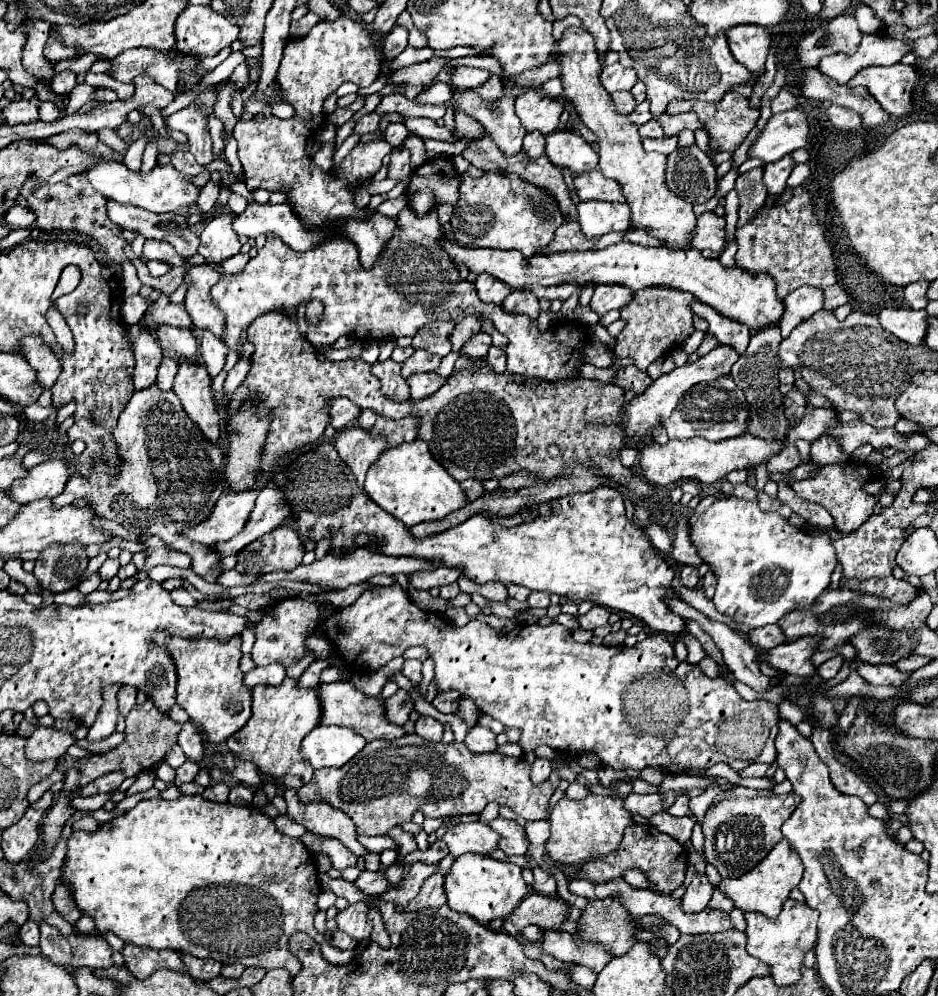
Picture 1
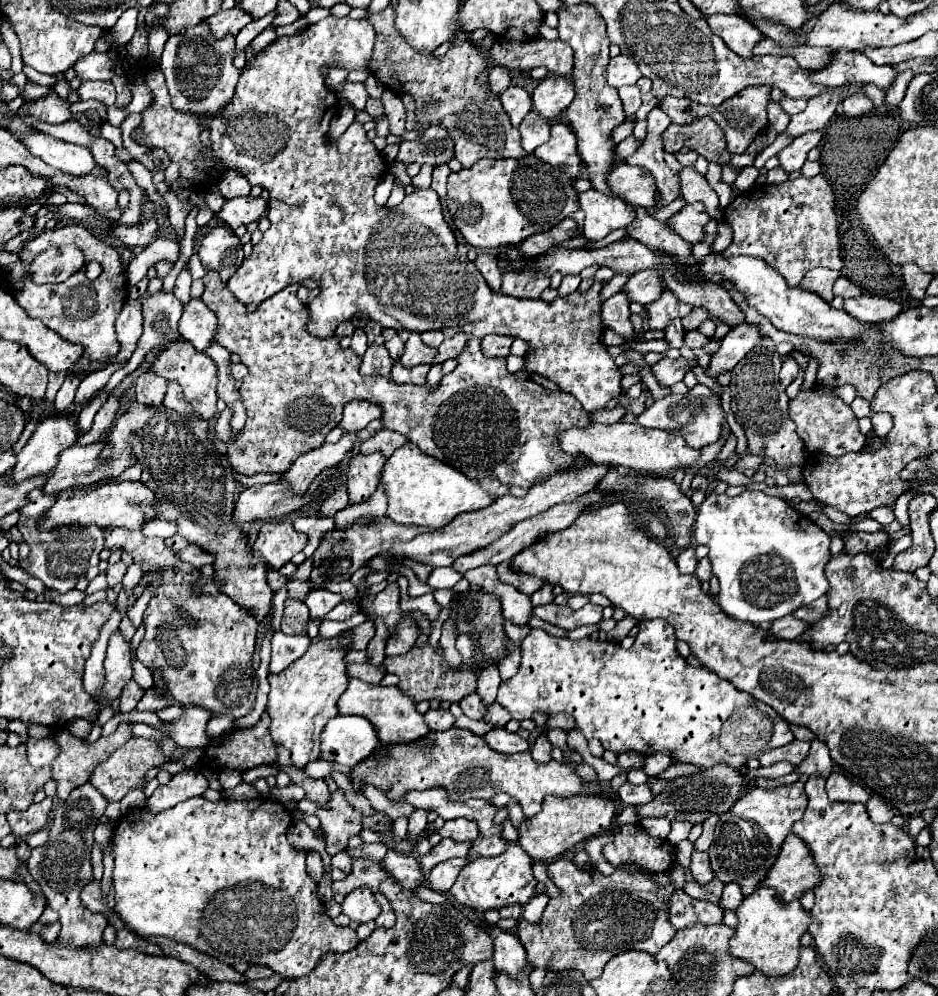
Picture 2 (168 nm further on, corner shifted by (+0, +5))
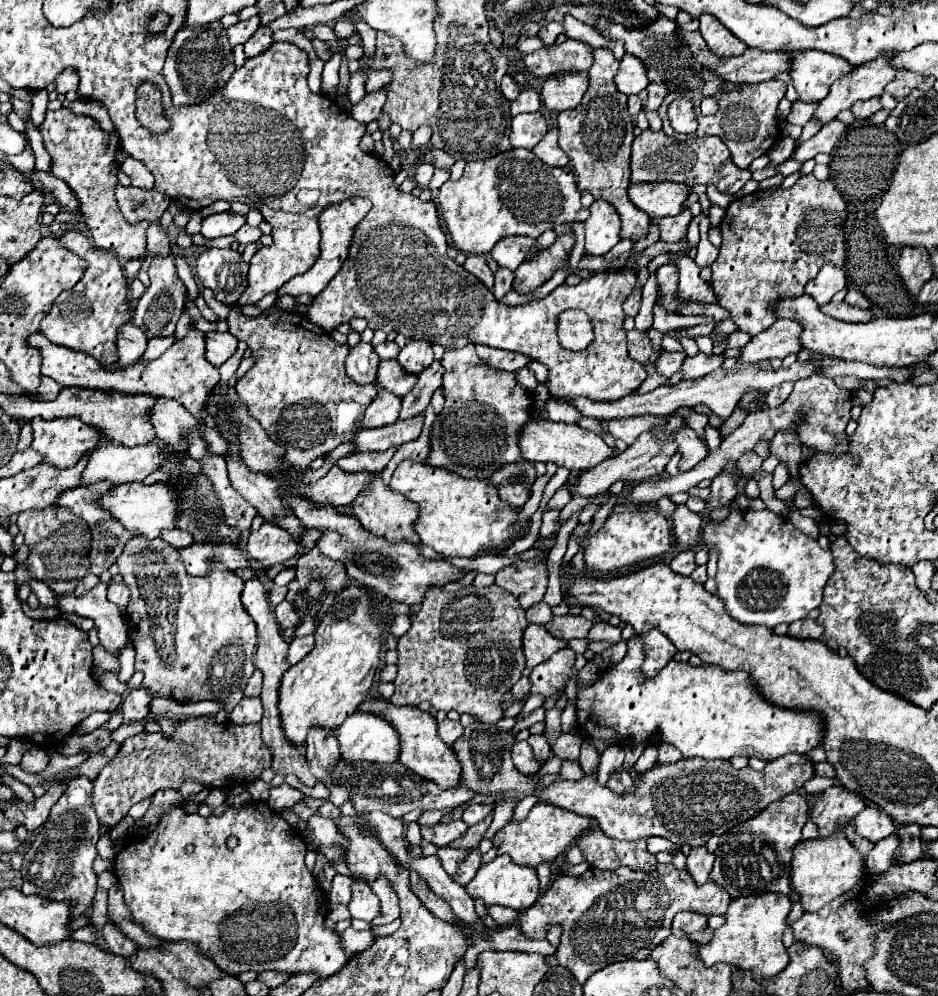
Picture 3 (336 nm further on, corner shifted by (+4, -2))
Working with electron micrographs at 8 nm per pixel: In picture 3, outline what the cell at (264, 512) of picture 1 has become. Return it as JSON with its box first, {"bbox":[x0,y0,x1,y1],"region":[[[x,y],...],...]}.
{"bbox":[351,413,423,451],"region":[[[423,413],[411,419],[397,419],[395,423],[377,427],[377,429],[361,429],[355,433],[351,445],[353,451],[387,451],[391,445],[403,445],[421,435]]]}

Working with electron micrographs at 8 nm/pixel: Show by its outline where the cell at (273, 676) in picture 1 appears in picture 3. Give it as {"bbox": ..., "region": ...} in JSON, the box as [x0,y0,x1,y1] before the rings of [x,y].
{"bbox":[287,635,315,665],"region":[[[309,635],[309,637],[301,637],[301,639],[293,639],[291,643],[289,643],[289,651],[287,651],[287,663],[289,665],[295,665],[295,663],[299,663],[311,649],[313,649],[313,645],[315,645],[315,639],[313,639],[313,635]]]}

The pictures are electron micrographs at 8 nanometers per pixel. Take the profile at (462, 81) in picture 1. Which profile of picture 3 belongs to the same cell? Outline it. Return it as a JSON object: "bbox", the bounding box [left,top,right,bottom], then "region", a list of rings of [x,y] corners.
{"bbox":[501,75,521,101],"region":[[[505,75],[505,77],[501,79],[501,91],[503,91],[503,95],[505,95],[507,101],[513,101],[513,99],[521,93],[521,87],[513,81],[513,77]]]}

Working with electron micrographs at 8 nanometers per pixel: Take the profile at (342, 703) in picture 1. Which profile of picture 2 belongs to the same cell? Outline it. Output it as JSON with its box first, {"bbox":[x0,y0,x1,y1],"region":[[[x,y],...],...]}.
{"bbox":[339,678,431,744],"region":[[[351,678],[345,694],[339,700],[339,714],[359,714],[371,720],[383,744],[411,744],[431,732],[423,714],[417,712],[417,702],[405,692],[401,692],[399,686],[367,684],[363,680]]]}

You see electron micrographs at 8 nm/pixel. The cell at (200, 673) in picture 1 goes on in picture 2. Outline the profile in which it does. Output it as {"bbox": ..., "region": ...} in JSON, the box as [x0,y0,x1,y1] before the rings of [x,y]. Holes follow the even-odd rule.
{"bbox":[123,532,259,718],"region":[[[125,532],[123,550],[127,550],[133,556],[135,564],[141,564],[143,574],[149,570],[159,570],[159,574],[153,578],[159,580],[157,590],[151,596],[151,602],[145,608],[143,614],[143,626],[145,636],[137,648],[137,658],[151,670],[159,668],[161,676],[167,684],[169,694],[183,706],[201,706],[209,710],[213,716],[219,714],[233,714],[235,718],[241,718],[251,712],[255,704],[257,694],[257,678],[255,670],[251,668],[251,660],[255,654],[255,640],[257,640],[257,628],[259,622],[249,610],[243,610],[239,604],[235,604],[223,590],[221,580],[215,578],[203,578],[201,570],[195,566],[179,560],[175,552],[165,544],[163,538],[147,538],[141,532]],[[185,612],[185,614],[183,614]],[[189,620],[193,620],[197,626],[189,626]],[[177,624],[181,624],[177,628]]]}

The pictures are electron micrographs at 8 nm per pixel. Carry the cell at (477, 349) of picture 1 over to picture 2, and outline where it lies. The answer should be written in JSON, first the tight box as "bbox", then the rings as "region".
{"bbox":[481,336,513,358],"region":[[[485,336],[483,342],[481,342],[483,354],[493,356],[493,358],[497,358],[497,356],[505,358],[505,356],[509,356],[511,344],[513,344],[511,336]]]}

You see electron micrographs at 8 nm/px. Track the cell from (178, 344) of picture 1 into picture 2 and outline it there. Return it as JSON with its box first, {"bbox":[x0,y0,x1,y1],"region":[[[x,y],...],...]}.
{"bbox":[103,292,183,392],"region":[[[155,292],[149,298],[143,298],[143,336],[139,338],[139,348],[133,358],[121,369],[113,373],[103,390],[111,392],[128,374],[135,371],[143,358],[155,346],[169,346],[179,340],[177,322],[183,314],[183,304],[175,298],[173,292]]]}

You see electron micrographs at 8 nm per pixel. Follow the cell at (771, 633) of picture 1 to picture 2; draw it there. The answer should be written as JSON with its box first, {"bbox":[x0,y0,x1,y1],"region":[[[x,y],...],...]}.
{"bbox":[771,616,809,640],"region":[[[783,616],[773,622],[771,632],[783,640],[797,640],[807,628],[809,628],[809,624],[805,624],[803,620],[797,620],[793,616]]]}

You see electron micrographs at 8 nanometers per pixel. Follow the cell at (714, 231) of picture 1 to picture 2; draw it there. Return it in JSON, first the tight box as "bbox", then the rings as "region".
{"bbox":[669,202,711,244],"region":[[[693,202],[693,204],[685,204],[679,212],[675,212],[669,218],[669,224],[673,228],[673,232],[677,232],[683,240],[695,244],[703,238],[703,228],[711,218],[707,216],[703,204]]]}

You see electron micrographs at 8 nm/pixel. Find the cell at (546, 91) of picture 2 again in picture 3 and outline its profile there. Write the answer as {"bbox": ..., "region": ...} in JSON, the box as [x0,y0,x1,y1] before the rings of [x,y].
{"bbox":[541,73,587,111],"region":[[[563,73],[559,77],[549,77],[541,89],[541,101],[551,111],[575,109],[587,91],[585,73]]]}

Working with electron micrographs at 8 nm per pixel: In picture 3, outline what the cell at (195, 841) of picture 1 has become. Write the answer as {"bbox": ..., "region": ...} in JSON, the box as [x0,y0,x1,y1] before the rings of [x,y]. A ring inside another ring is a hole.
{"bbox":[114,803,347,979],"region":[[[267,803],[227,807],[219,817],[201,817],[199,813],[175,807],[159,819],[155,831],[149,831],[145,837],[133,837],[133,841],[135,847],[126,844],[116,855],[114,872],[133,921],[161,941],[191,941],[229,975],[271,969],[289,975],[313,973],[325,979],[347,963],[339,933],[327,929],[323,923],[329,901],[305,869],[305,841]],[[231,835],[239,839],[235,849],[227,849],[225,845]]]}

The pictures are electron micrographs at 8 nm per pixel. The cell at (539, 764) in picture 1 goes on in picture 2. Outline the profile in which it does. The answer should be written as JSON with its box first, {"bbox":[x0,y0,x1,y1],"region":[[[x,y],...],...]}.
{"bbox":[531,734,551,764],"region":[[[541,734],[541,736],[535,740],[535,744],[533,744],[533,748],[531,748],[531,756],[533,756],[533,760],[539,762],[539,764],[545,764],[545,762],[551,760],[551,742],[549,742],[549,738],[547,738],[545,734]]]}

